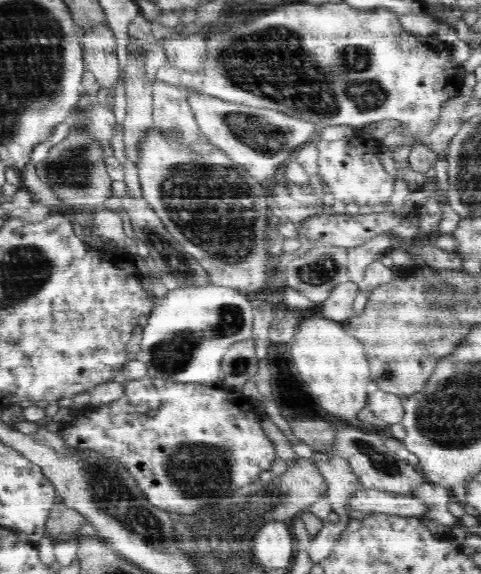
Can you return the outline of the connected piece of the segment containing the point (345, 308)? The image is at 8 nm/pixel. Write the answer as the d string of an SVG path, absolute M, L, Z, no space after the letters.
M350 281L337 285L323 301L321 315L336 322L347 323L347 319L357 314L353 310L353 300L357 297L357 293L358 285Z

